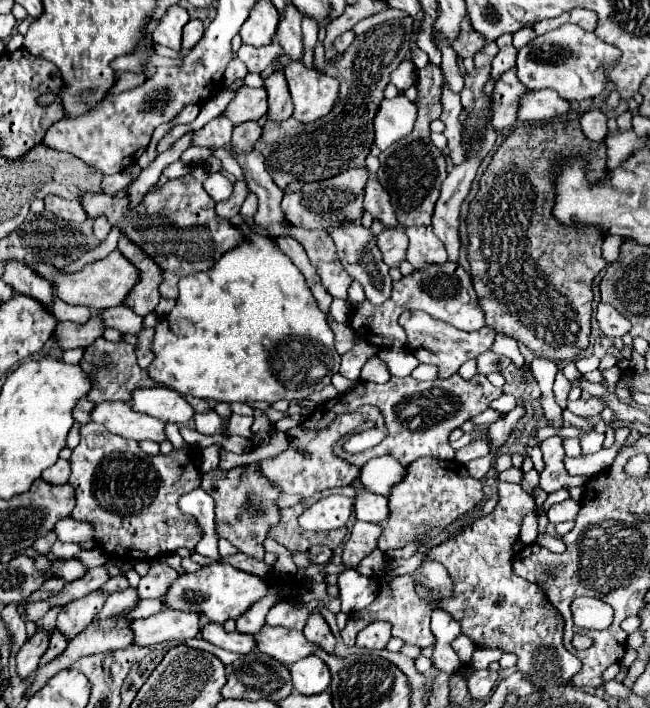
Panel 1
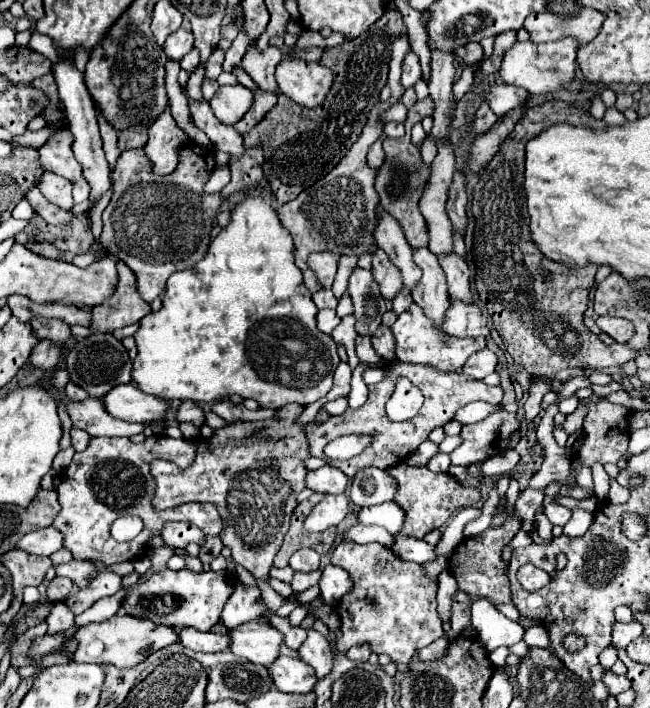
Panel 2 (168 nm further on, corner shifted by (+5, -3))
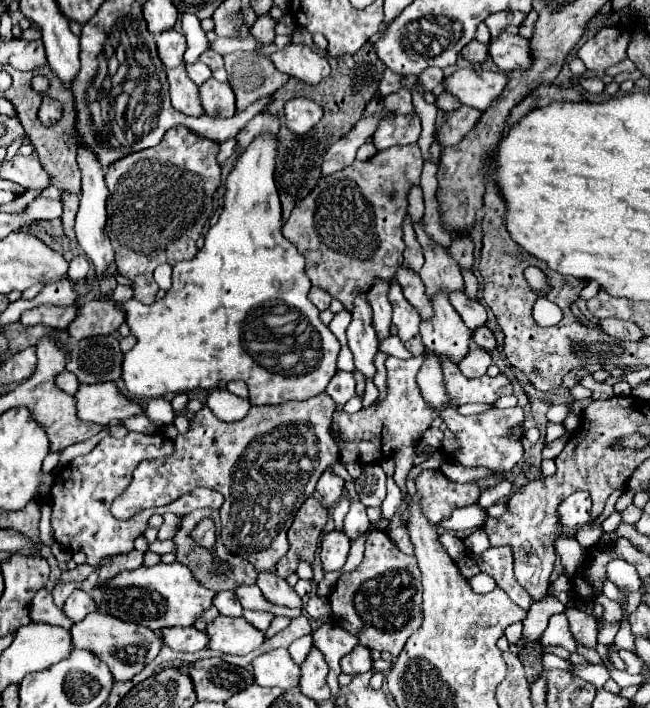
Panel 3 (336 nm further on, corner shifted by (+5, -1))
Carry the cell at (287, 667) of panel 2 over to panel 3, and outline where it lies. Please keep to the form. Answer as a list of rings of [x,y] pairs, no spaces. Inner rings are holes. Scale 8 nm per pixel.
[[[272,649],[252,661],[252,675],[260,687],[280,687],[288,691],[298,687],[300,667],[292,661],[288,649]]]

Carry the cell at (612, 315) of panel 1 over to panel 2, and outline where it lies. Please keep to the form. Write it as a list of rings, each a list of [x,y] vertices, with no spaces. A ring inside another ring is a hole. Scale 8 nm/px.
[[[598,317],[596,319],[598,327],[608,333],[616,343],[626,343],[632,335],[634,335],[634,325],[626,319],[618,319],[618,317]]]

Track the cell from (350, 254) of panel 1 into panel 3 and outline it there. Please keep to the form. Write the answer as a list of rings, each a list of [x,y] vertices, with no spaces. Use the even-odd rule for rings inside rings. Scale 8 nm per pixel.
[[[360,295],[354,303],[352,323],[348,325],[348,347],[354,353],[356,369],[364,379],[374,379],[374,357],[378,353],[378,337],[372,327],[372,311],[366,303],[366,295]]]

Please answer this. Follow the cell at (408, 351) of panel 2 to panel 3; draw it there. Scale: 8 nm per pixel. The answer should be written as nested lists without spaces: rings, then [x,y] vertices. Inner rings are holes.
[[[392,281],[390,283],[390,291],[388,291],[388,301],[392,303],[392,323],[398,329],[398,337],[402,341],[412,339],[414,335],[418,335],[418,325],[420,325],[420,315],[416,309],[412,309],[412,305],[404,299],[402,295],[402,287]]]

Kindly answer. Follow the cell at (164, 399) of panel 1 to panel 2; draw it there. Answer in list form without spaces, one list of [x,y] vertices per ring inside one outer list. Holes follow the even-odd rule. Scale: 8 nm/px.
[[[120,385],[114,387],[114,391],[108,391],[102,399],[106,411],[110,411],[112,417],[118,417],[122,421],[136,421],[136,423],[162,423],[168,413],[168,403],[146,395],[144,391],[138,391],[138,387]]]

